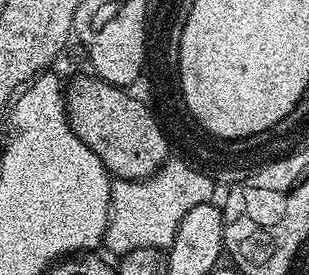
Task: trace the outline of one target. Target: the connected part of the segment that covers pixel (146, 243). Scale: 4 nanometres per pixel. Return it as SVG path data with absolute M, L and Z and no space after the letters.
M180 158L167 159L146 180L115 179L110 187L109 222L103 245L115 256L123 256L140 248L167 249L174 241L179 222L195 206L209 203L216 185L214 180Z

